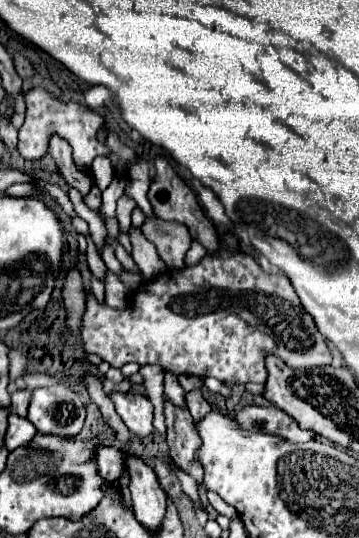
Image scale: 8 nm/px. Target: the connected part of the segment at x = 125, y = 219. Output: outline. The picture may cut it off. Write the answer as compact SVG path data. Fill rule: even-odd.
M123 194L119 200L117 200L117 220L123 228L123 232L127 232L127 228L131 226L131 212L135 208L135 200L129 198L127 194Z

